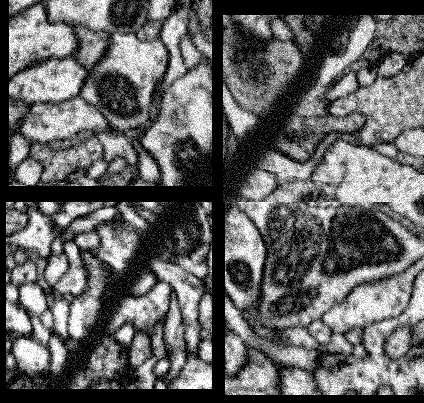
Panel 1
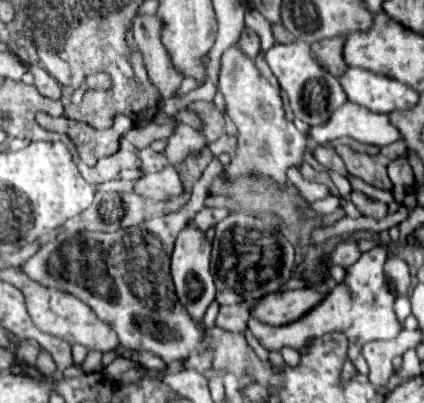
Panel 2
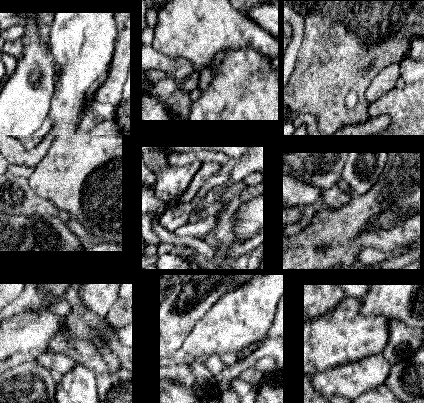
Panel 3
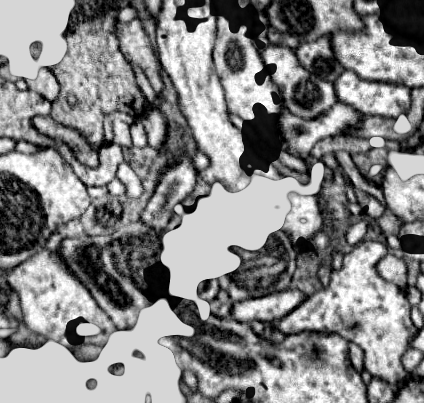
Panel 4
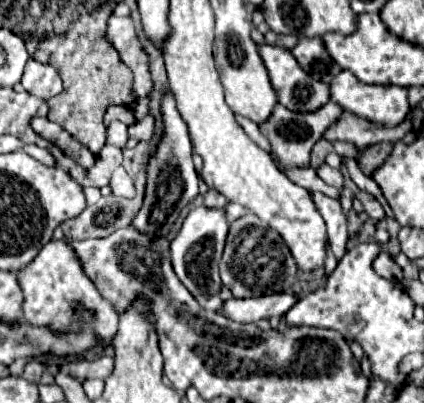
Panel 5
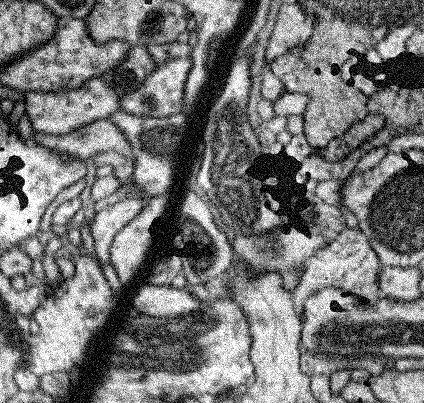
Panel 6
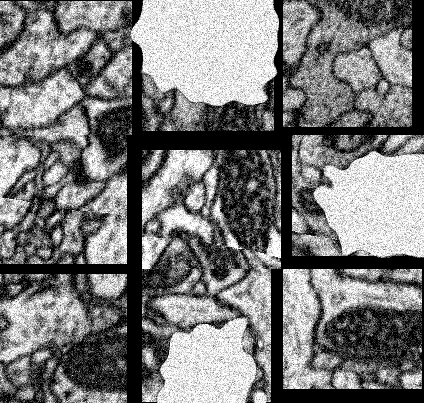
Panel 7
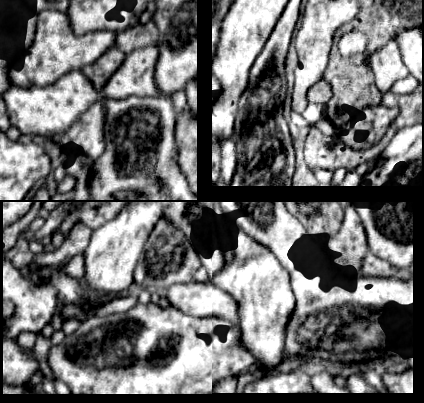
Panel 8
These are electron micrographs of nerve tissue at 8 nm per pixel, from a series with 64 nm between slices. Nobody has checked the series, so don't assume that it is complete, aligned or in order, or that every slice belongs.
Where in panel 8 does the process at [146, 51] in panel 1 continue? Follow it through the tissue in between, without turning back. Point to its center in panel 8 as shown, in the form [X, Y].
[136, 78]

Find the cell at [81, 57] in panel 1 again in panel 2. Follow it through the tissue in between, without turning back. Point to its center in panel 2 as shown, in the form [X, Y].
[329, 54]

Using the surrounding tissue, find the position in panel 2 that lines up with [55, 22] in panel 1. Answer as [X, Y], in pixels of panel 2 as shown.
[370, 31]

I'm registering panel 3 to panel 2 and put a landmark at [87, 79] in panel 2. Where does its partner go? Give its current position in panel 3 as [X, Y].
[337, 80]

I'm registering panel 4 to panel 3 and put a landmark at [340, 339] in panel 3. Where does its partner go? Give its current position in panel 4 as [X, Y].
[387, 55]

